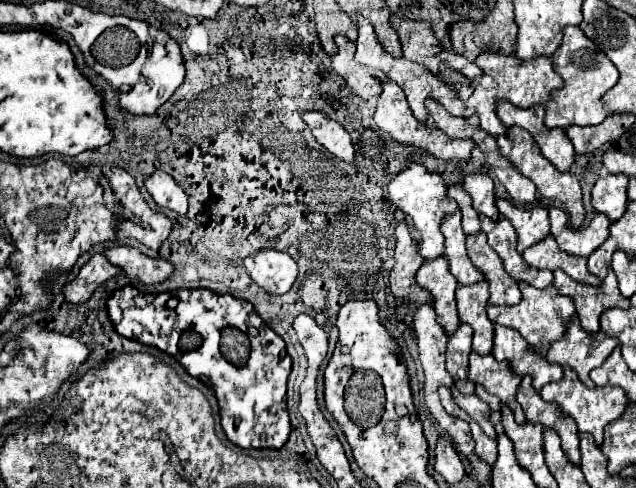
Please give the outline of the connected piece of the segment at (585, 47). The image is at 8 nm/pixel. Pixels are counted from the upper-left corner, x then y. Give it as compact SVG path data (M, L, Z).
M578 26L564 28L562 46L554 52L554 70L564 78L562 90L552 90L550 100L546 102L544 122L548 128L566 128L570 124L578 126L594 126L606 118L606 110L602 104L602 96L610 90L612 84L618 82L618 70L608 60L608 56L598 50L598 46L586 38L586 34Z

